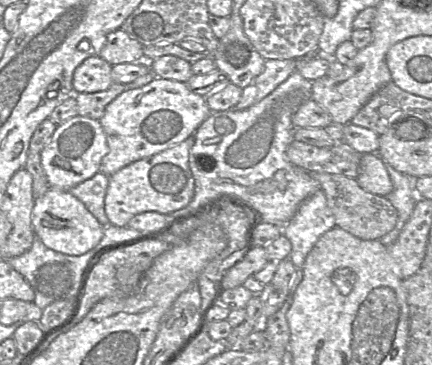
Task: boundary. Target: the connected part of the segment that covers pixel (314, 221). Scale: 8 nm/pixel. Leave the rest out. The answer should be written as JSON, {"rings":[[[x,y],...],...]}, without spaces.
{"rings":[[[322,189],[317,190],[298,207],[292,219],[282,228],[282,234],[290,241],[292,250],[289,259],[296,269],[302,269],[304,261],[318,239],[327,231],[336,227],[335,219],[328,208]]]}

